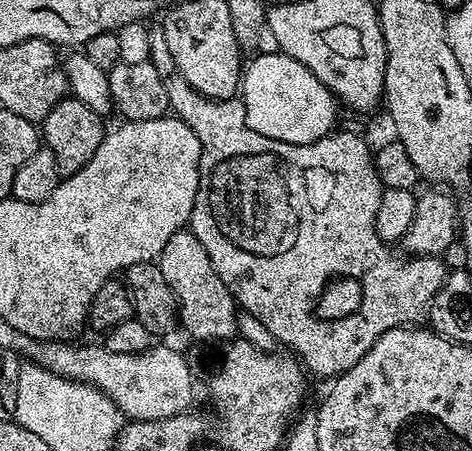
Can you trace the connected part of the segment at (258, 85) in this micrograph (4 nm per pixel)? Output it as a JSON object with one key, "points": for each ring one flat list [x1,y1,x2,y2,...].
{"points":[[281,51,274,53,259,52,254,62,245,66,240,82,240,100,246,107,246,119,252,123,253,129,260,135,268,135,268,139,280,139,284,143,307,145,321,137,327,137,335,128,334,120,338,117,339,102,330,89,324,87,312,71,308,71,302,63,296,63,288,54]]}

